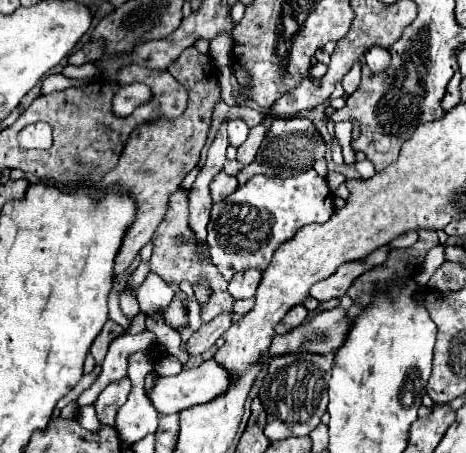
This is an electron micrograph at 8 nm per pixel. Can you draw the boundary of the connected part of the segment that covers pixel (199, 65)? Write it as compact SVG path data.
M194 46L186 48L180 54L180 58L168 66L168 72L188 90L188 106L184 114L174 120L160 116L160 120L156 118L148 124L138 126L130 134L118 166L112 172L108 172L98 184L98 188L108 188L118 182L124 188L128 188L134 196L138 196L136 200L140 200L142 206L140 220L136 220L136 224L128 228L128 236L124 238L124 244L116 256L116 274L122 274L138 256L138 252L152 240L158 224L164 220L170 196L180 188L186 174L198 164L200 150L206 144L206 136L212 124L212 112L216 104L222 102L214 64L210 64L210 58L198 52Z

